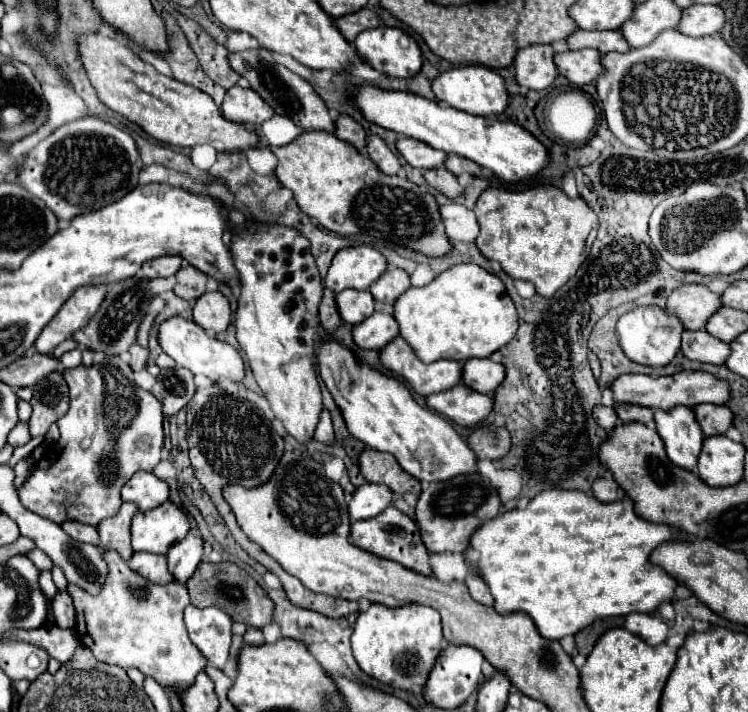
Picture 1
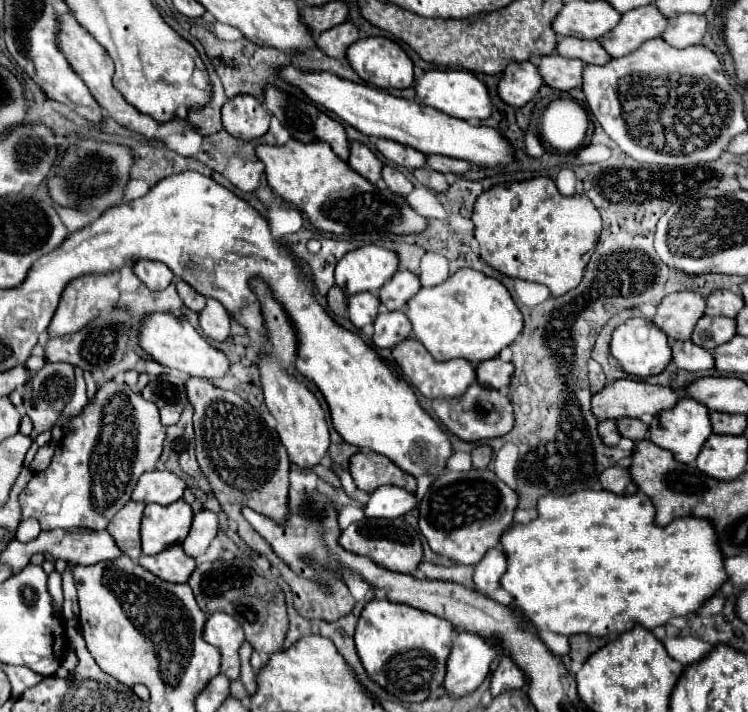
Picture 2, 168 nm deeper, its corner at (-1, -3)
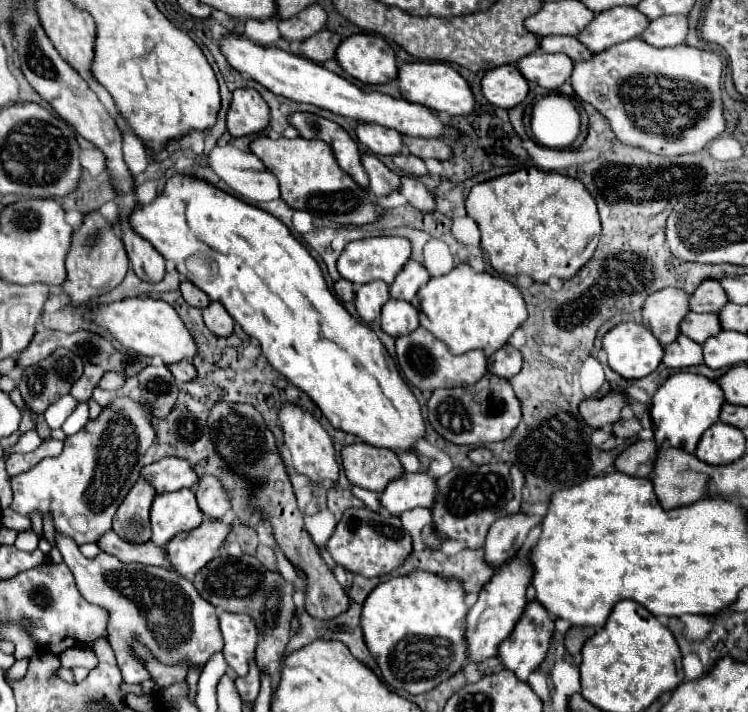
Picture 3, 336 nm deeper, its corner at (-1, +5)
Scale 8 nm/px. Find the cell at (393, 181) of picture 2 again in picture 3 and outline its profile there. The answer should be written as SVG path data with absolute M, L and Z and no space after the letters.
M401 178L401 194L407 198L407 202L417 208L423 214L431 214L437 210L435 206L435 196L415 178Z

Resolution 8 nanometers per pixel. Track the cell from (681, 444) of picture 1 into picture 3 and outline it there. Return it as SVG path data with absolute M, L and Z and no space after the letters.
M677 372L669 376L653 394L651 406L649 406L655 440L659 442L659 446L665 446L665 448L671 446L671 448L695 452L701 434L719 420L719 410L723 402L725 402L725 396L721 386L707 376L691 374L691 372Z

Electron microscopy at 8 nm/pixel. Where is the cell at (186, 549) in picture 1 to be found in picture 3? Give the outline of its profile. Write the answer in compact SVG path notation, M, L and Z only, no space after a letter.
M211 474L201 476L199 488L197 488L197 502L199 502L199 508L203 510L203 514L209 516L211 520L223 518L225 512L231 508L225 486L219 482L219 478L215 478Z

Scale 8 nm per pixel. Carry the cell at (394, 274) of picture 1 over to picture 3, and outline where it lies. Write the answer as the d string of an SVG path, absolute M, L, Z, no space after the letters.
M409 260L403 270L397 274L395 282L391 284L391 298L399 298L399 300L407 300L411 302L417 296L417 290L429 282L429 272L423 264Z

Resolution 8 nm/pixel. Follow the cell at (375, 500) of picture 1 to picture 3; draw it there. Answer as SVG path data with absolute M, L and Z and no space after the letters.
M403 474L403 478L393 480L385 492L381 494L381 506L391 512L391 514L401 514L407 510L413 510L417 506L421 508L431 508L435 502L435 490L437 490L437 482L433 476L429 474Z

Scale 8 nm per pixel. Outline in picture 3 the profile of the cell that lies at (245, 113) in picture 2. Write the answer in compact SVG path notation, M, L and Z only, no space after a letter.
M253 88L233 92L231 108L227 114L227 132L235 138L249 136L265 130L269 124L269 106Z

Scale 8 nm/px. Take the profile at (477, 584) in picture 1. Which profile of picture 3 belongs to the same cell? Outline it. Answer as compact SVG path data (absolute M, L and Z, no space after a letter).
M519 510L513 516L497 518L485 540L485 558L493 568L505 564L523 546L529 530L541 522L541 516L527 516Z

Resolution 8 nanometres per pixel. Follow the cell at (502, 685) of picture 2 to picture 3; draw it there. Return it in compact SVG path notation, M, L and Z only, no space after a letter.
M533 600L527 602L525 612L521 614L519 622L515 624L515 630L499 644L499 656L503 658L503 666L511 670L519 680L527 680L529 672L537 670L537 666L545 660L549 648L551 648L551 638L555 632L555 618L543 610L543 606Z

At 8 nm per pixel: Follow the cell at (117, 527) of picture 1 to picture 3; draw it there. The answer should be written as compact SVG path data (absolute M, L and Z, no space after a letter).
M141 476L129 490L113 518L113 530L115 534L119 534L119 538L135 544L151 540L149 508L155 496L155 488Z

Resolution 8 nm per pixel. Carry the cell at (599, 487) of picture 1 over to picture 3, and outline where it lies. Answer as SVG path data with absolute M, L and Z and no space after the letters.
M637 440L627 450L623 450L615 460L615 470L633 476L651 476L659 446L655 440Z

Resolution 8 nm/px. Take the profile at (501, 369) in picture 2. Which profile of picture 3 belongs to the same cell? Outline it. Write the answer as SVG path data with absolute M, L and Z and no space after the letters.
M509 344L499 348L489 358L489 372L499 378L511 378L511 376L519 374L519 370L521 370L521 352Z

